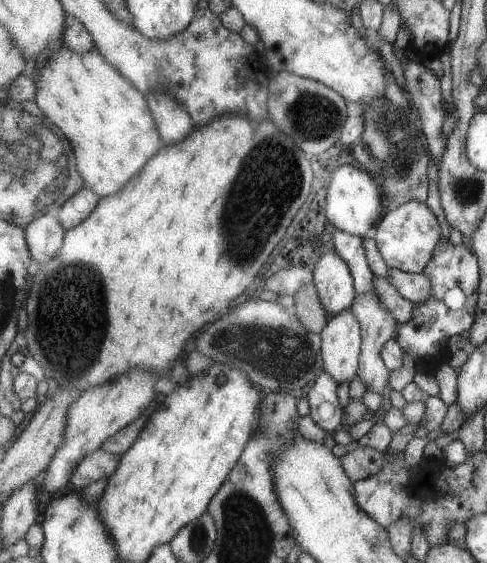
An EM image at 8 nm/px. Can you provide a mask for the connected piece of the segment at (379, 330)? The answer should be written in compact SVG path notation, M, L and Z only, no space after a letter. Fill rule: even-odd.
M374 284L373 289L368 291L367 294L356 297L351 309L360 321L363 334L361 364L358 376L363 381L366 390L369 389L382 393L386 390L386 386L391 384L392 373L384 362L382 349L389 340L394 339L394 335L397 334L397 324L400 322L398 322L397 318L390 311L387 311L382 306L379 296L375 293Z

